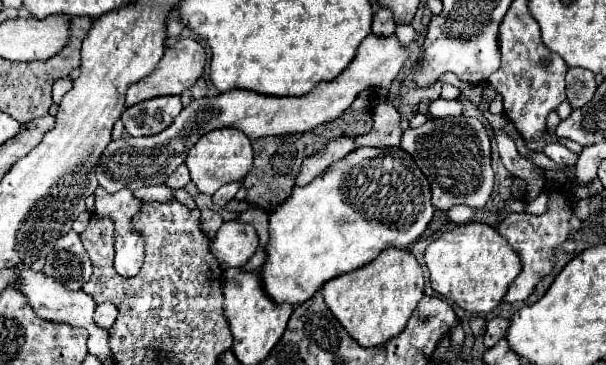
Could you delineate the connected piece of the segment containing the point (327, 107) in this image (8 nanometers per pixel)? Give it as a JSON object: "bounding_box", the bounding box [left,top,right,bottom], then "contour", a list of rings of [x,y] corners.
{"bounding_box":[97,35,409,193],"contour":[[[367,35],[363,43],[359,45],[359,51],[353,63],[345,69],[345,73],[341,73],[337,79],[329,83],[317,85],[307,95],[301,95],[301,97],[273,97],[271,95],[267,97],[255,91],[247,91],[247,89],[231,89],[217,97],[197,99],[189,107],[185,107],[165,131],[157,135],[121,137],[117,141],[111,141],[99,159],[99,167],[97,167],[99,185],[107,193],[117,193],[123,187],[139,189],[147,185],[165,183],[165,179],[177,169],[177,165],[185,163],[185,157],[189,149],[197,143],[197,139],[219,127],[239,129],[251,141],[261,139],[261,137],[271,137],[271,135],[303,133],[303,131],[315,129],[317,125],[333,121],[339,115],[343,115],[363,89],[375,85],[375,87],[383,87],[389,91],[393,79],[397,77],[407,57],[409,55],[405,47],[399,45],[395,35],[391,37]]]}

